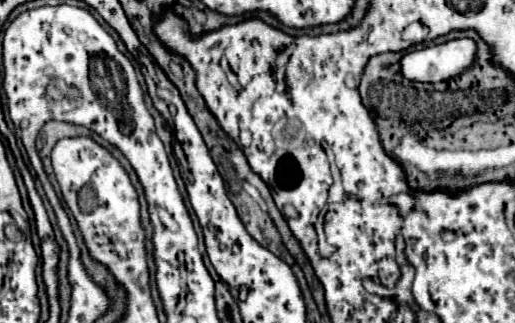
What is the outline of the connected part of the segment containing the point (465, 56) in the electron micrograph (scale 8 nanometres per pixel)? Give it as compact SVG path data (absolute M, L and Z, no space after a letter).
M469 38L451 40L439 46L429 46L401 60L401 74L415 82L443 82L459 76L473 64L475 42Z

